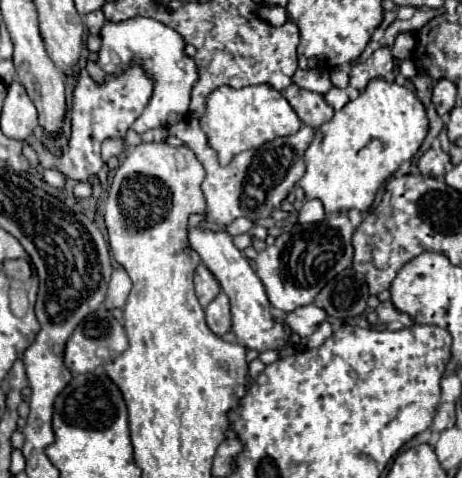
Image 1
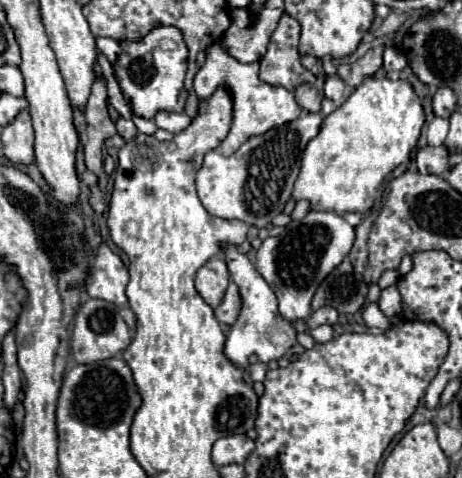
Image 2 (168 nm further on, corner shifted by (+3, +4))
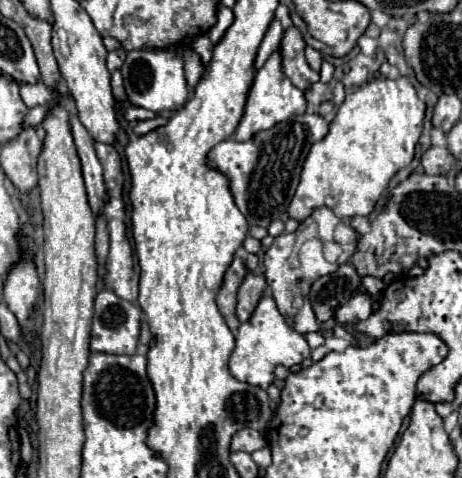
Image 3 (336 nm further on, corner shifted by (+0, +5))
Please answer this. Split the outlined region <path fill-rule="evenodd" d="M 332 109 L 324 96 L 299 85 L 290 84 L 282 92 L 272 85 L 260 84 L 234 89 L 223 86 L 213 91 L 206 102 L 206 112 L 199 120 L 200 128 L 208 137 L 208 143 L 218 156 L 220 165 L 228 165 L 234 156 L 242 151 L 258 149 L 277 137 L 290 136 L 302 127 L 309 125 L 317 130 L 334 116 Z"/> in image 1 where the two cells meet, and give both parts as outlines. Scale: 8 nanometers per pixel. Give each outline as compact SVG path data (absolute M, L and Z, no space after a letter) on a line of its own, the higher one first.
M260 84L234 89L223 86L213 91L206 102L206 112L199 120L200 128L218 156L220 165L228 165L242 151L258 149L277 137L290 136L302 127L302 121L281 91Z
M290 84L287 89L282 91L282 95L288 100L300 121L315 130L334 116L335 109L326 103L324 96L320 93L301 89L296 84Z

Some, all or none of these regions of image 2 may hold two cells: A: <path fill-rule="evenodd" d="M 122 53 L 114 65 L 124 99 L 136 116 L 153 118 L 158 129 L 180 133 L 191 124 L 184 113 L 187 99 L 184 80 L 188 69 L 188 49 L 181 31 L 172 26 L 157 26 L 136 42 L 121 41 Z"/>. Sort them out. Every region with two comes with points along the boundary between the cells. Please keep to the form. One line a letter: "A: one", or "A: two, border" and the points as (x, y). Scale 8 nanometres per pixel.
A: two, border (183, 112), (172, 112), (162, 109), (158, 110), (151, 117)

